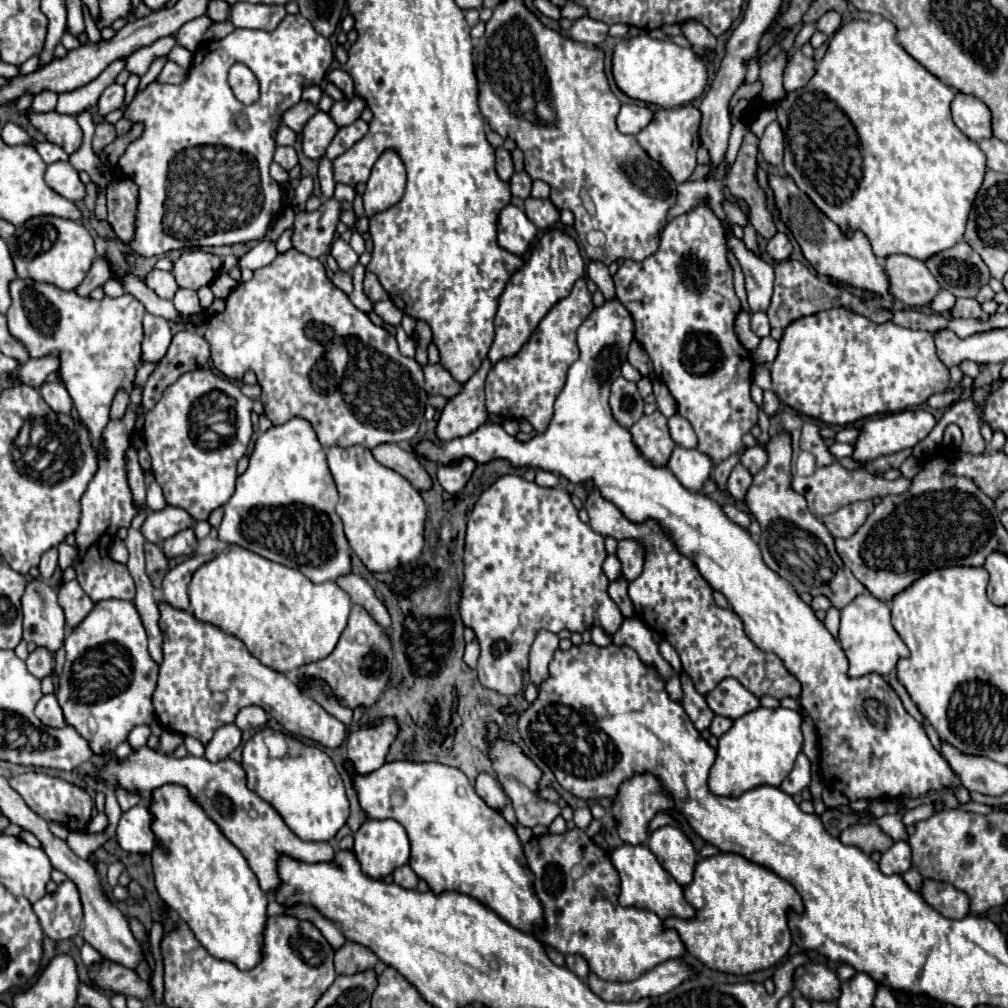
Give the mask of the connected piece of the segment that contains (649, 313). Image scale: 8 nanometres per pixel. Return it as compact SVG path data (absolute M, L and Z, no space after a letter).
M697 206L673 218L661 234L659 250L643 262L625 260L613 282L617 298L633 316L635 340L649 354L655 376L667 384L679 414L691 422L699 438L697 450L711 456L713 464L741 452L743 436L757 424L757 404L749 396L753 360L735 334L735 318L741 312L741 302L733 290L733 268L727 260L721 220L707 206Z

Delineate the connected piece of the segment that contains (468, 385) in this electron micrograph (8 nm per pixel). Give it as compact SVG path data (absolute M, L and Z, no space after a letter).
M489 358L483 360L481 368L465 382L463 390L453 396L447 406L441 410L439 422L435 426L435 434L441 442L465 436L473 430L477 430L485 420L487 420L487 410L485 410L485 376L491 368Z

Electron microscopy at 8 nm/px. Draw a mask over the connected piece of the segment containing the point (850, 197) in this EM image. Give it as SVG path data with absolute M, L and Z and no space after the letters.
M849 20L829 40L827 52L821 58L821 62L817 64L815 74L813 74L813 80L807 82L803 88L789 92L785 96L785 100L781 102L781 106L777 108L777 120L783 126L785 142L789 146L789 150L793 152L793 160L795 160L797 170L807 180L807 182L797 182L797 186L817 204L819 210L823 210L835 224L839 224L843 232L853 234L855 230L861 230L869 238L869 242L873 246L873 252L879 258L887 258L891 254L907 254L907 256L913 256L917 260L927 260L929 256L933 256L933 254L937 254L937 252L941 252L945 248L955 246L963 238L965 222L967 222L971 204L975 200L975 194L977 194L977 190L979 190L979 186L983 182L983 176L985 176L987 166L985 166L985 154L981 152L981 148L975 142L971 142L969 138L965 138L957 130L957 126L953 124L953 120L951 120L951 102L953 102L953 96L955 96L955 90L953 88L949 88L937 76L933 76L929 70L925 70L917 60L913 60L895 42L895 26L889 20L881 20L881 22Z

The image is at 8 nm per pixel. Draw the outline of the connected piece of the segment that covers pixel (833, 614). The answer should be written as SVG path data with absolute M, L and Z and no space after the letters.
M829 608L827 610L827 618L825 618L825 628L837 638L837 632L839 632L839 612L835 608Z

